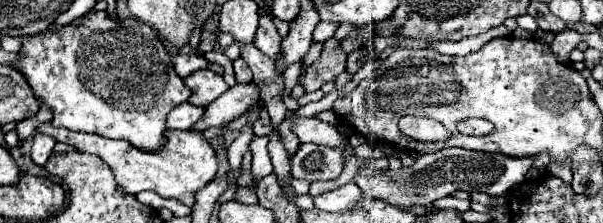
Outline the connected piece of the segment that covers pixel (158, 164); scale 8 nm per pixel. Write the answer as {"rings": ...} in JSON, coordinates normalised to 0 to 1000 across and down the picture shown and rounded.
{"rings":[[[85,556],[61,565],[61,592],[88,610],[95,637],[118,646],[124,655],[128,682],[164,700],[184,753],[194,843],[207,870],[231,870],[237,852],[250,852],[270,888],[290,888],[307,924],[320,924],[323,861],[343,816],[350,816],[360,771],[357,682],[347,655],[347,637],[333,610],[333,592],[280,583],[274,592],[274,646],[257,682],[224,664],[207,628],[184,628],[184,619],[167,619],[161,601],[121,601],[114,583],[95,583]]]}

